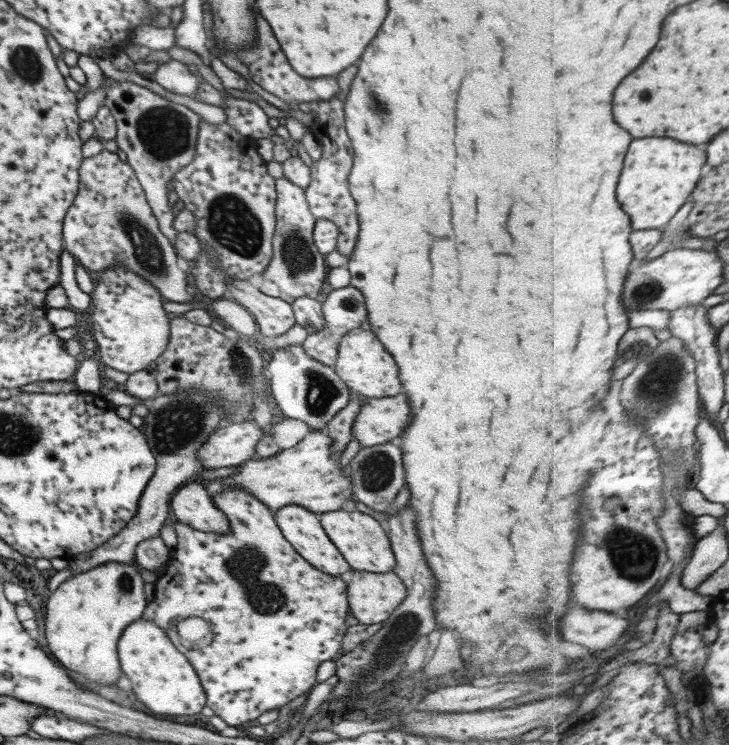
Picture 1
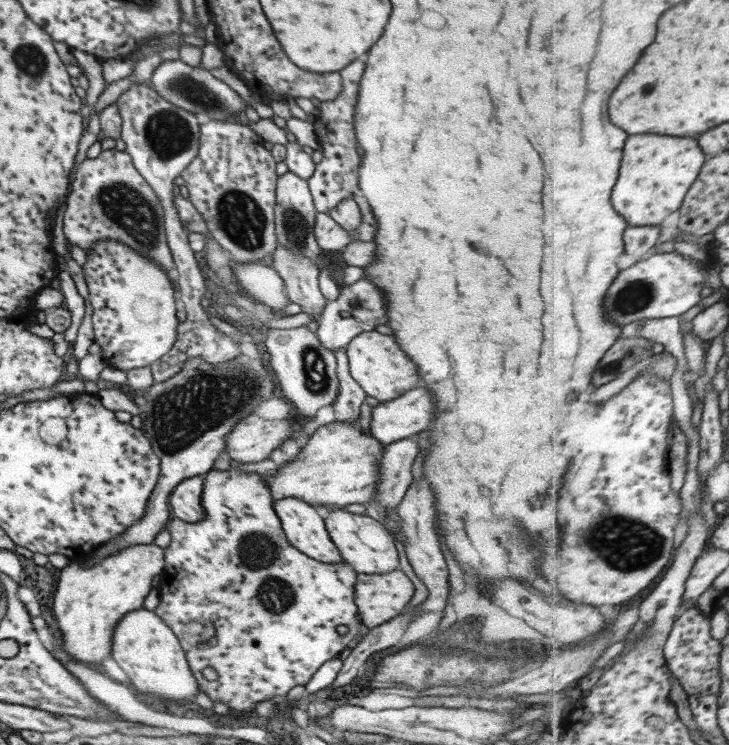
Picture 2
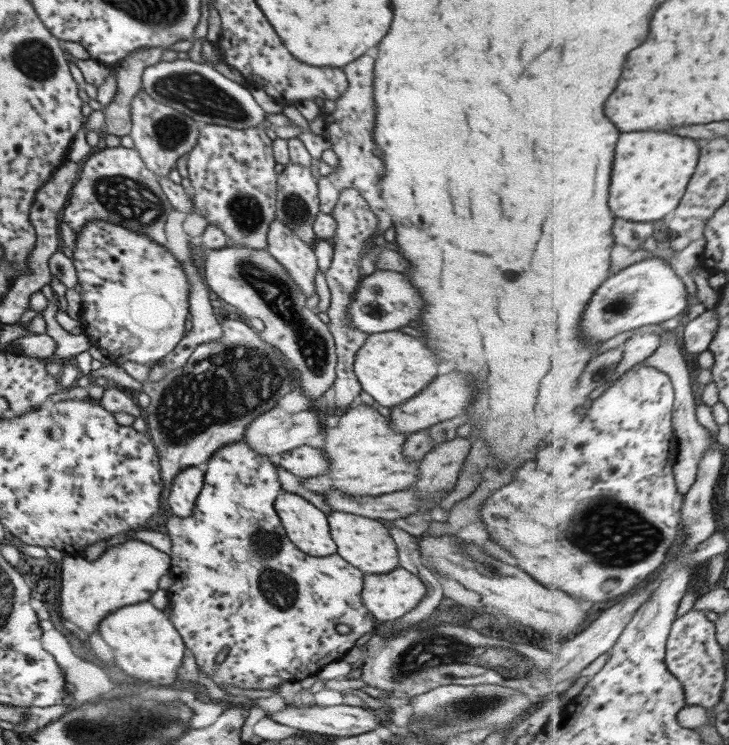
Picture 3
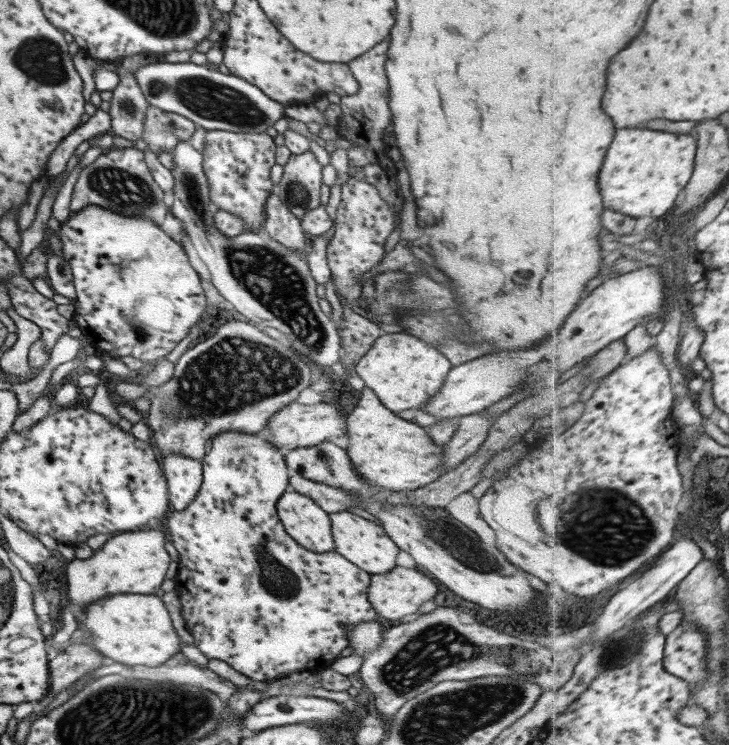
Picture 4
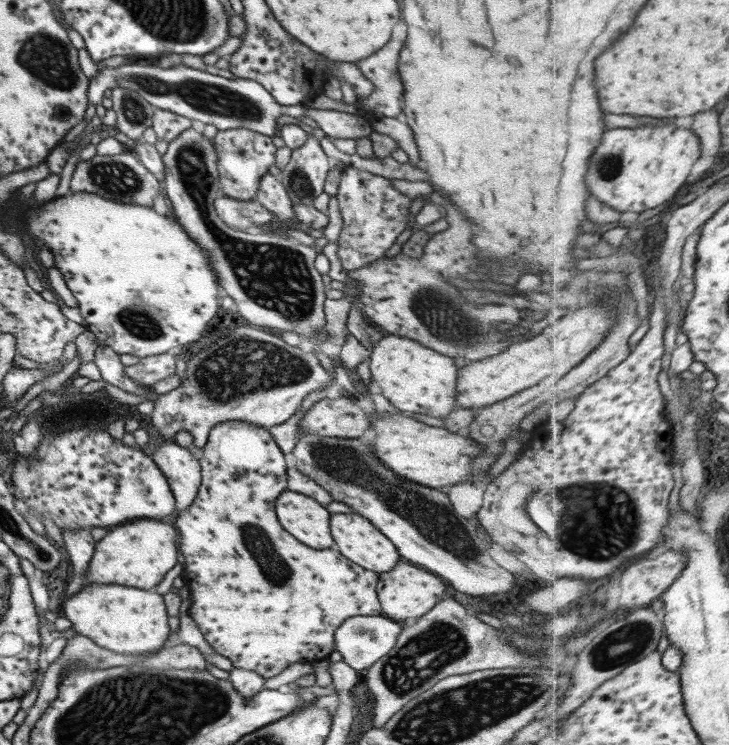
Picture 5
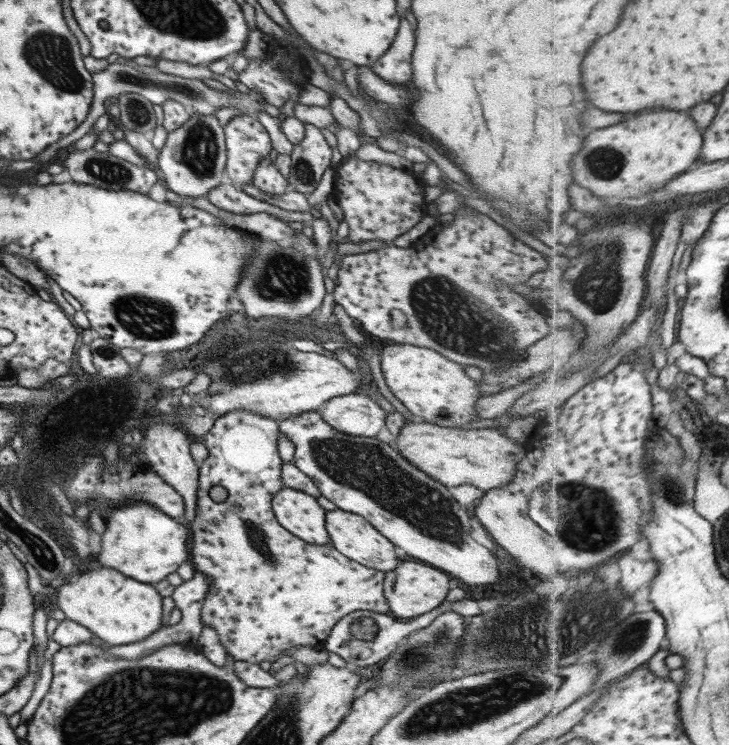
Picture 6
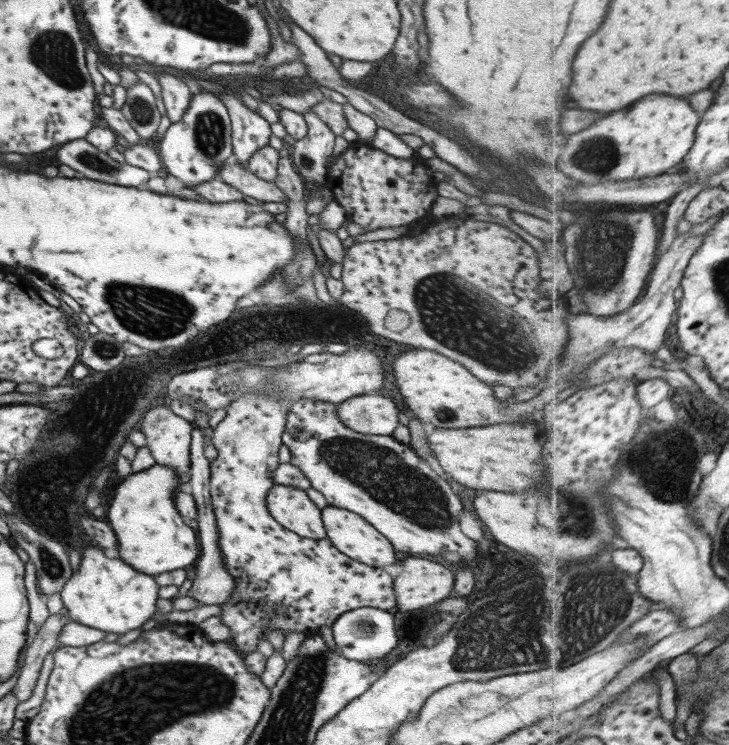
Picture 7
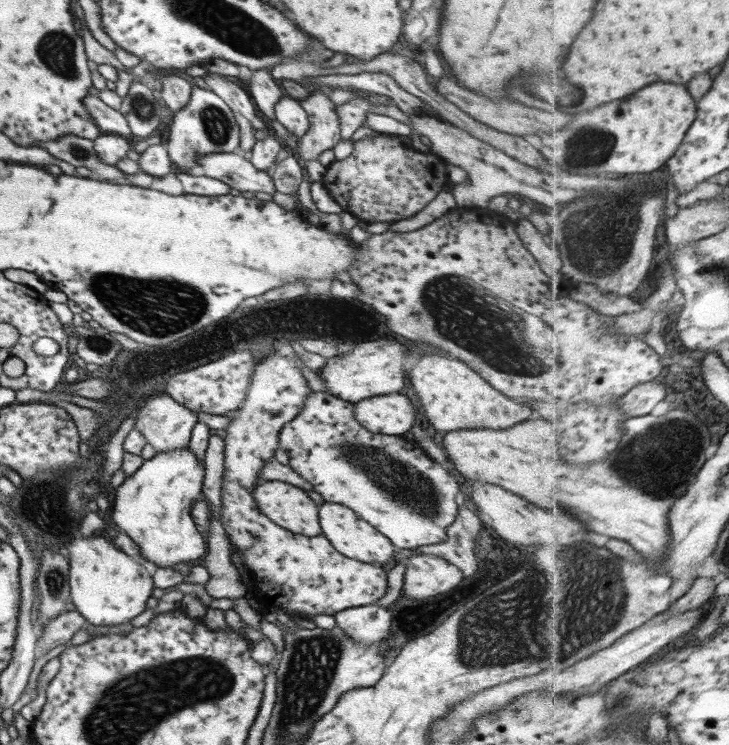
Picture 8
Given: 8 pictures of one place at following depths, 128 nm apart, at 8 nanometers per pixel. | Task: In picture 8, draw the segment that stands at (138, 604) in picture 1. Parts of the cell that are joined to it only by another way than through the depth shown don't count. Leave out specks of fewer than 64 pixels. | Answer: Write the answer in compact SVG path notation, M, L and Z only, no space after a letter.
M188 447L183 450L167 451L143 461L141 466L115 489L113 505L106 515L115 530L125 532L139 546L140 554L147 562L152 562L157 567L169 567L179 562L194 564L203 558L206 553L206 542L195 530L195 524L189 516L191 505L202 498L203 470L204 464L197 462L195 454Z

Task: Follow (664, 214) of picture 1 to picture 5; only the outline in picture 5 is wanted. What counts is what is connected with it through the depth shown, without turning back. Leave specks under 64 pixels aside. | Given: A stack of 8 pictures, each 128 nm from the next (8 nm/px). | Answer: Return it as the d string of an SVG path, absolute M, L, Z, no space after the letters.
M673 122L645 128L619 128L605 132L605 142L591 158L587 183L590 194L619 212L645 212L669 202L701 156L699 135Z

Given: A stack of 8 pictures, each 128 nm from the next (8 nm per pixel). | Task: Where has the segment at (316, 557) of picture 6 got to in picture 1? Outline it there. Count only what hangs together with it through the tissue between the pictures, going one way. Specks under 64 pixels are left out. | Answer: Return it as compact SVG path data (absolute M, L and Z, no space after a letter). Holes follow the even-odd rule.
M221 490L220 493L213 494L211 502L225 514L225 519L229 523L228 533L201 532L186 526L184 523L173 524L173 530L176 534L175 546L170 549L170 556L167 562L167 568L159 576L158 582L153 590L152 600L147 602L142 612L142 619L154 622L170 638L174 647L187 659L192 666L200 685L206 696L206 705L211 708L215 716L230 727L245 726L256 723L257 716L265 710L273 710L300 694L307 693L307 690L315 684L316 668L326 660L333 659L340 652L341 640L347 625L345 625L345 616L350 613L348 602L345 596L345 582L341 578L333 578L329 574L323 574L320 570L314 569L297 551L283 538L281 531L274 522L274 514L267 510L267 506L258 501L253 495L245 494L243 490ZM185 618L203 618L207 622L210 633L207 634L207 646L199 650L189 650L185 644L195 642L195 640L183 640L177 634L177 625Z

